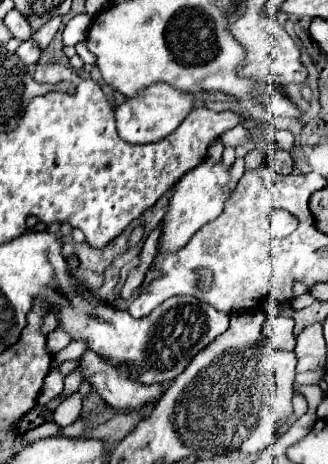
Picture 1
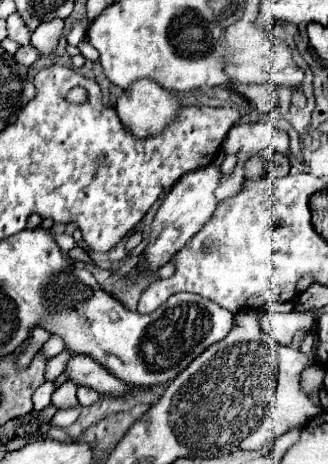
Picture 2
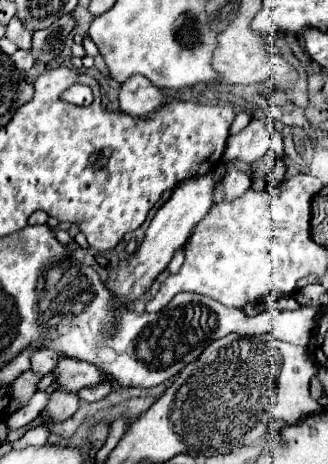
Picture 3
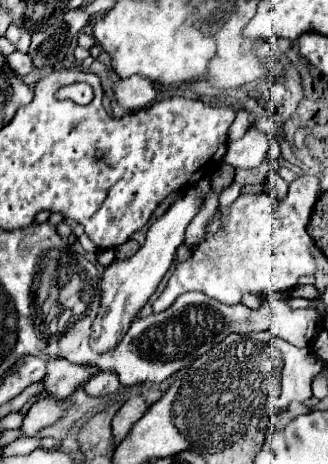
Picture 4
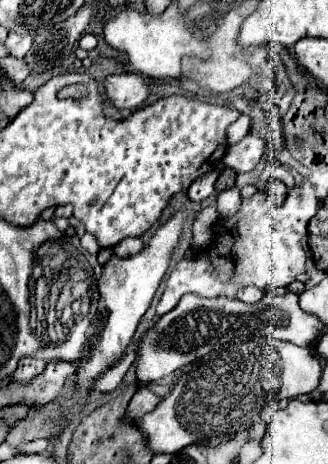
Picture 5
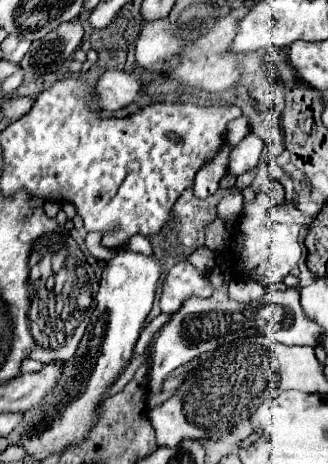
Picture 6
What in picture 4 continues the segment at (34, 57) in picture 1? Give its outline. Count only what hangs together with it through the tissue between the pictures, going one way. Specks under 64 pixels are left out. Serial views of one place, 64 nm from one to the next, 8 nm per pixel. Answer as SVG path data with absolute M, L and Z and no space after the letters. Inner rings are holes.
M14 52L8 56L8 64L12 64L12 70L18 74L18 76L26 76L28 72L32 72L32 60L28 54L22 54L22 52Z

